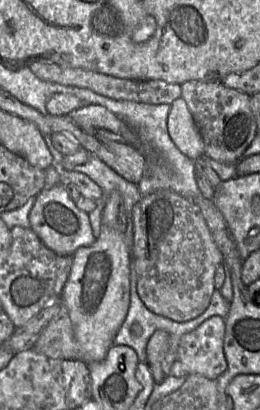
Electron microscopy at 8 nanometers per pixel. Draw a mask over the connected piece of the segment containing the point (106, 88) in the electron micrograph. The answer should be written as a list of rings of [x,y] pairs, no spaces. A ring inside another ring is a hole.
[[[33,63],[30,70],[39,79],[58,83],[65,86],[74,86],[79,88],[89,89],[97,94],[115,100],[134,101],[145,104],[172,104],[172,102],[181,97],[181,86],[178,84],[166,83],[161,80],[129,80],[117,78],[111,75],[88,71],[84,69],[74,69],[68,67],[61,67],[54,63]]]

